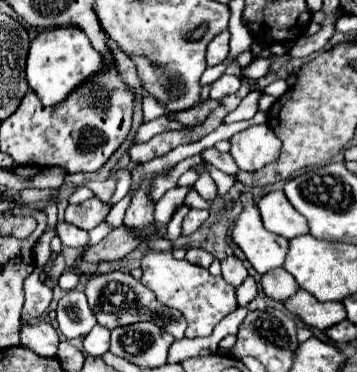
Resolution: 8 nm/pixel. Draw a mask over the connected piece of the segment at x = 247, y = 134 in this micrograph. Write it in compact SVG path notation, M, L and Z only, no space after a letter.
M267 124L251 126L231 138L231 156L245 172L257 172L275 162L281 152L281 142Z

